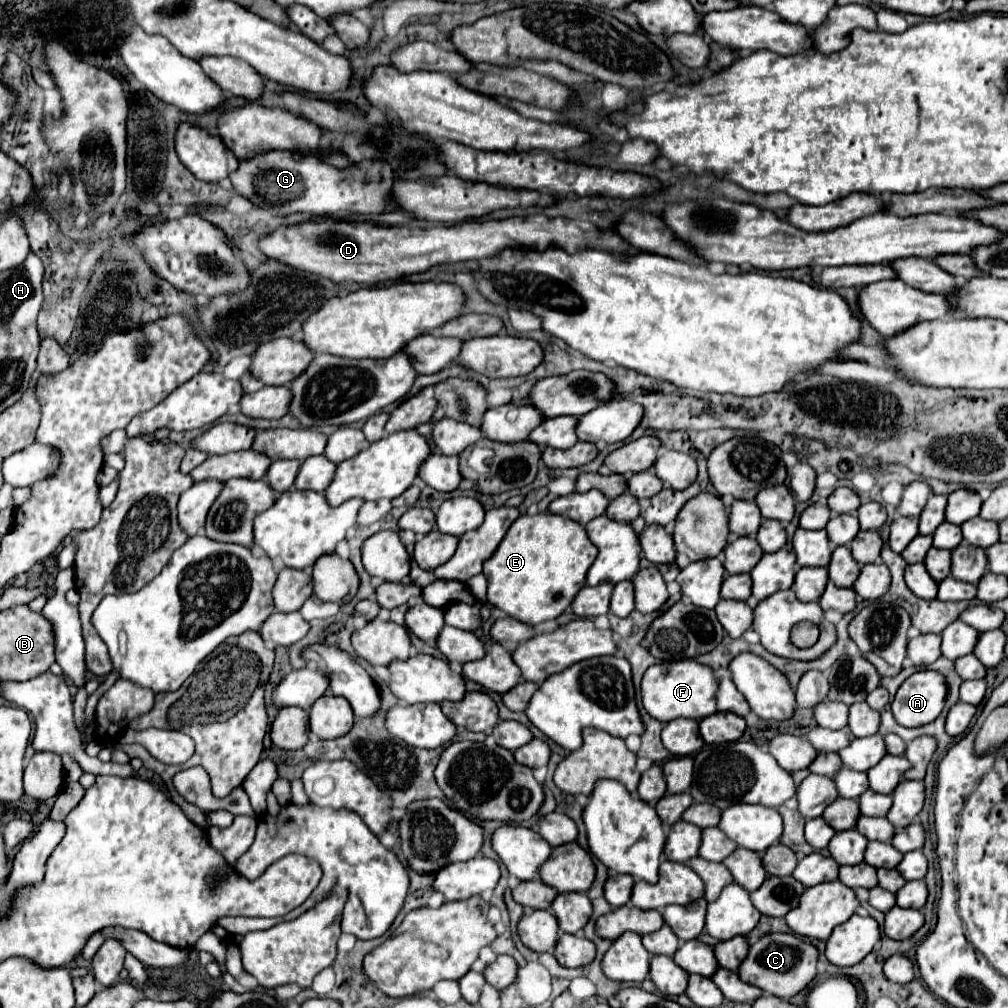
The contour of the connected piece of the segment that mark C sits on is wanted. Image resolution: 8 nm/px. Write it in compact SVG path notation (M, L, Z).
M765 934L757 944L751 946L747 958L741 962L737 974L743 982L761 988L767 994L789 1000L799 994L817 974L817 958L819 950L809 942L801 940L795 934Z

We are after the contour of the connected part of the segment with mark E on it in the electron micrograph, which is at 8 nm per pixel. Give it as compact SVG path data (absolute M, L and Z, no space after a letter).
M551 512L519 516L495 554L483 564L483 574L489 584L487 600L515 620L531 626L557 618L585 586L587 570L595 558L597 546L589 540L585 528L571 518Z

